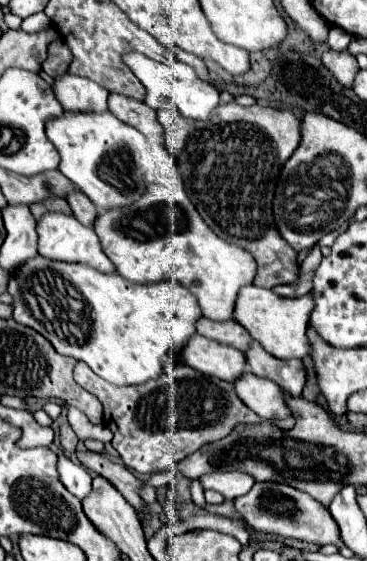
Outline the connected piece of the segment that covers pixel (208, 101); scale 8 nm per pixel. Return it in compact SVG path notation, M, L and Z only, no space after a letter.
M132 52L124 56L124 62L130 66L130 70L140 78L140 82L146 88L146 104L152 106L154 110L162 110L168 108L170 104L176 106L180 110L180 114L184 118L192 118L192 120L208 120L210 114L214 112L214 108L218 108L220 104L220 92L216 86L212 86L206 80L200 80L194 70L182 62L174 62L174 66L162 64L162 62L154 62L150 58L146 58L144 54Z

